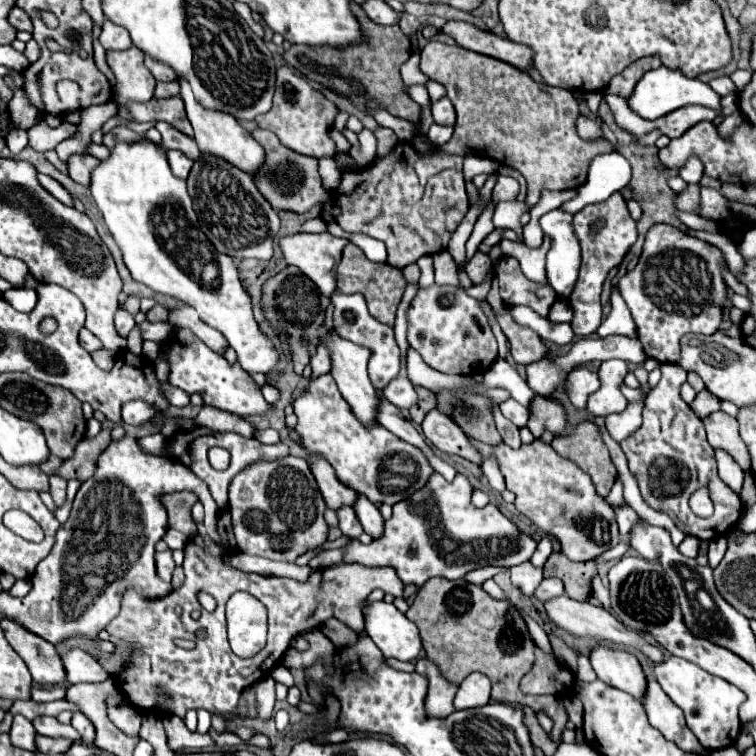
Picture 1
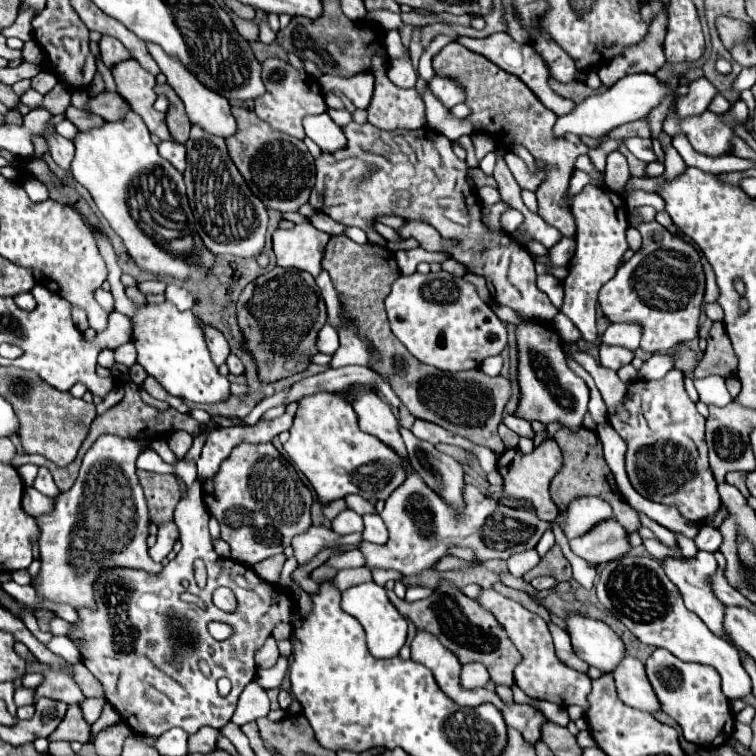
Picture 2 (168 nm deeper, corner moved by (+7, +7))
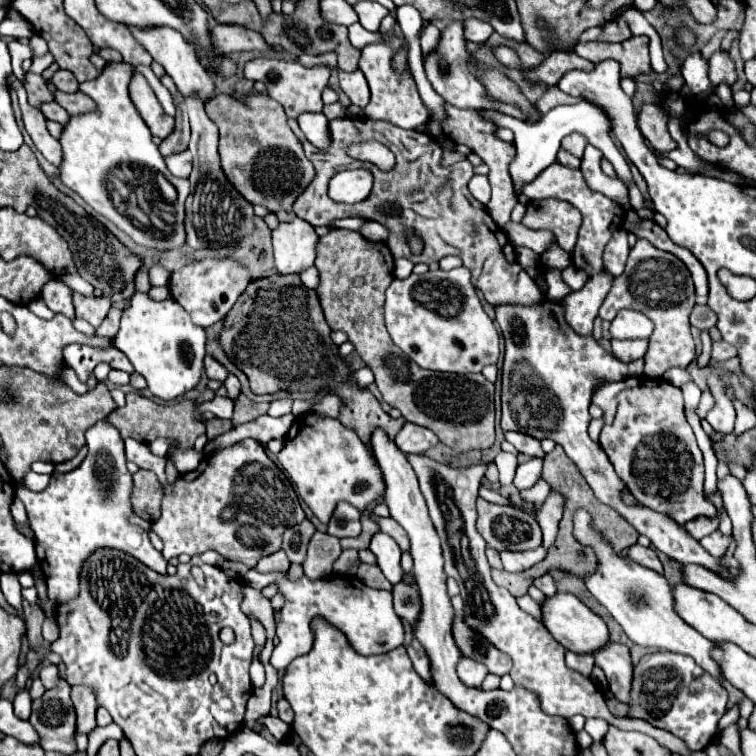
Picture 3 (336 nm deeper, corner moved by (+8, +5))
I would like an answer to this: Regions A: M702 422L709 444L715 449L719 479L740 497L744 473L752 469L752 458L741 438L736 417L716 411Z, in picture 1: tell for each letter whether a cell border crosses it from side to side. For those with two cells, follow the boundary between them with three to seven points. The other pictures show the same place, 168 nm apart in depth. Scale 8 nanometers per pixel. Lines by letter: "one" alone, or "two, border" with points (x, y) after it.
A: two, border (715, 450), (723, 450), (744, 472)

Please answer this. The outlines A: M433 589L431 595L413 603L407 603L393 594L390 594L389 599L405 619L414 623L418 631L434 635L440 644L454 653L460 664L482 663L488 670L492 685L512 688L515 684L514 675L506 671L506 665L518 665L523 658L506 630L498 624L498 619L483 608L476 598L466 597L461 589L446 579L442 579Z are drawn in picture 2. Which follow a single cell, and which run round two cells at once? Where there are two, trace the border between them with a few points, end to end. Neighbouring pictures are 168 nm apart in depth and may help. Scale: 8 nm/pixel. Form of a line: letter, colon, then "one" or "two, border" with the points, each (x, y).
A: one

